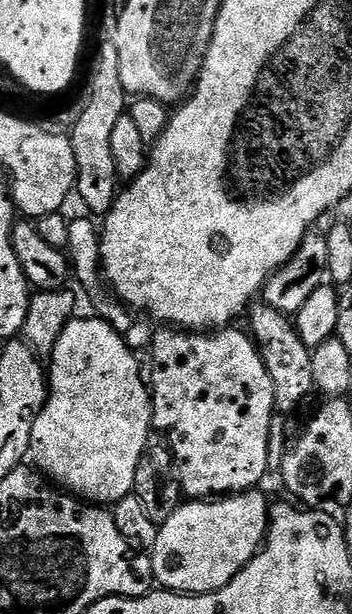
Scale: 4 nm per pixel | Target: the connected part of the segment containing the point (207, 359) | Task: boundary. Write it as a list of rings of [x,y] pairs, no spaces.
[[[162,328],[150,346],[150,358],[154,361],[154,371],[148,374],[154,408],[152,426],[155,431],[166,433],[165,441],[176,467],[176,477],[183,495],[190,500],[242,494],[255,489],[266,476],[268,440],[272,420],[276,417],[274,385],[253,337],[234,329],[238,328],[213,332],[179,332],[174,328]]]

